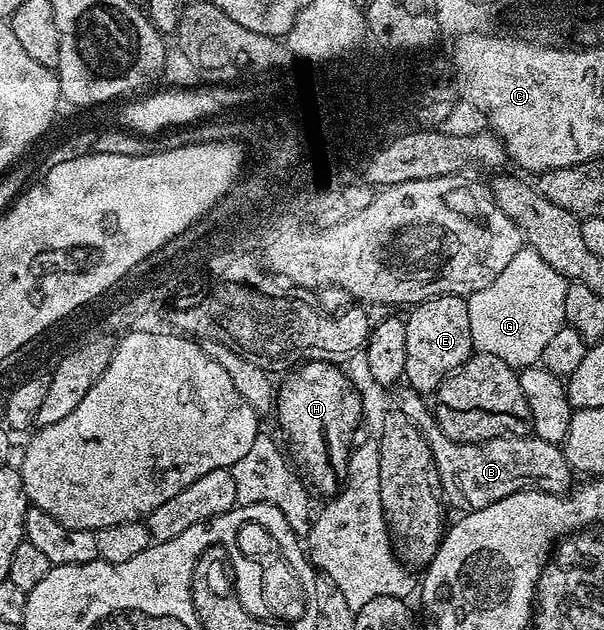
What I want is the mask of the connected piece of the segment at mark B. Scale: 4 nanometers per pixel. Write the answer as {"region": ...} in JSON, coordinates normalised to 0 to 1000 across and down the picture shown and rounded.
{"region":[[[674,610],[664,611],[652,625],[654,649],[672,660],[672,667],[685,671],[699,686],[705,705],[712,705],[712,717],[725,743],[728,776],[737,792],[752,789],[757,778],[768,789],[773,808],[785,811],[805,806],[825,794],[841,794],[844,787],[866,778],[932,787],[949,776],[950,748],[922,703],[886,692],[815,695],[808,702],[753,702],[745,698],[745,692],[738,692],[738,686],[732,686],[722,670],[720,656],[712,644],[709,651],[702,638],[707,638],[704,627],[694,625],[684,613]]]}

